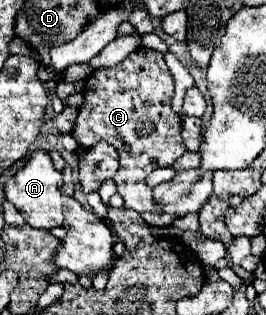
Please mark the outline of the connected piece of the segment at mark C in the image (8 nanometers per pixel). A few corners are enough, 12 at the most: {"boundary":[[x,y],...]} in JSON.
{"boundary":[[139,47],[85,81],[81,147],[109,141],[127,209],[161,213],[145,177],[187,147],[173,75]]}

